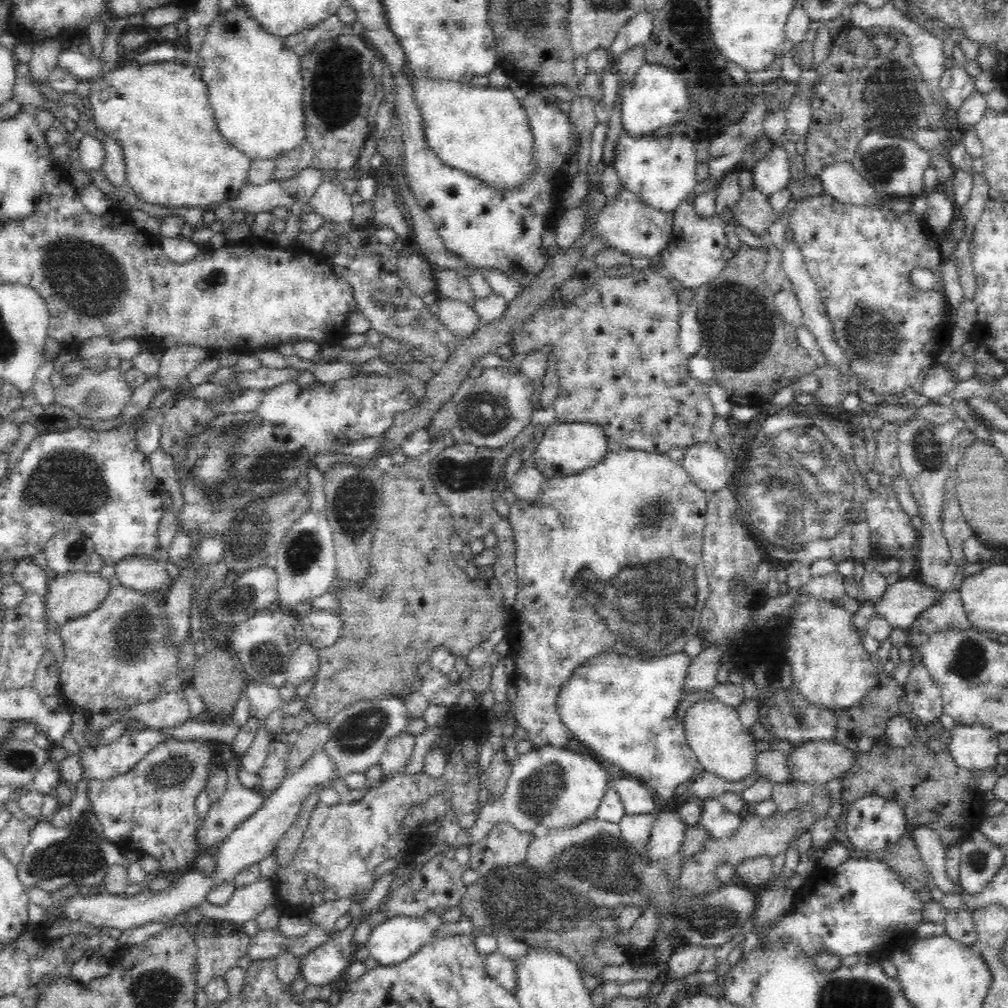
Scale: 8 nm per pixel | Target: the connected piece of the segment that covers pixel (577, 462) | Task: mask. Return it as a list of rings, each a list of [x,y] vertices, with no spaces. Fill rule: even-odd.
[[[554,420],[544,425],[542,436],[536,442],[533,467],[547,478],[569,476],[594,465],[607,452],[607,439],[598,425]]]

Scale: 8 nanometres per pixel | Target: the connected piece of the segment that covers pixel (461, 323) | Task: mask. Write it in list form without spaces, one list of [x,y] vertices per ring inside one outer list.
[[[446,297],[439,302],[440,319],[459,331],[461,335],[467,335],[479,324],[479,315],[470,303]]]

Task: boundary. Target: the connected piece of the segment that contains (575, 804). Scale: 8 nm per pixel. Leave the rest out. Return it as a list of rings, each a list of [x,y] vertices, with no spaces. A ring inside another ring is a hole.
[[[548,745],[538,750],[536,754],[540,764],[530,772],[526,772],[526,768],[522,768],[520,772],[520,757],[518,757],[512,776],[508,777],[505,795],[498,804],[484,805],[474,824],[466,832],[441,826],[437,842],[450,841],[453,846],[478,840],[488,832],[492,822],[496,820],[509,820],[519,830],[530,832],[539,825],[558,828],[561,825],[573,826],[586,820],[587,817],[592,817],[608,788],[606,769],[600,766],[592,754],[578,754],[563,747]]]

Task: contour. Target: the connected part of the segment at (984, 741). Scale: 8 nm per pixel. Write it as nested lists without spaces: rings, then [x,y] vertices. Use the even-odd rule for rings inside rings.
[[[979,723],[956,724],[950,728],[950,740],[944,747],[956,766],[980,771],[996,764],[995,759],[1000,752],[997,735]]]

